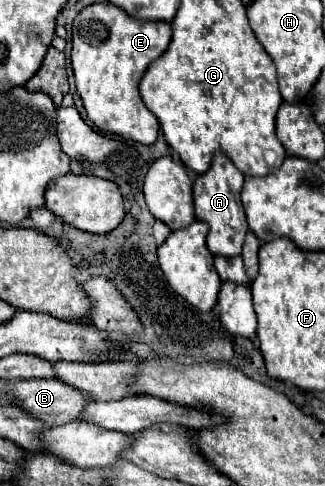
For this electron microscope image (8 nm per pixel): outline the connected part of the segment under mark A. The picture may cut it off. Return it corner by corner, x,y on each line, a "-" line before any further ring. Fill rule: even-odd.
222,152
214,154
210,170
206,174
200,174
196,178
196,182
194,182
194,212
196,212
196,220
208,224
210,230
208,230
206,246
208,246
208,250
214,256
222,256
222,258
240,256
240,250
242,250
242,244
244,244
244,236
248,232
244,208
242,208
242,202
240,202
242,184
244,184
244,176
232,164
232,160
228,160
228,156
224,156

